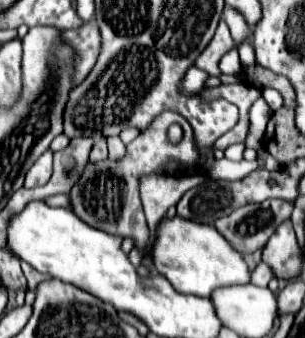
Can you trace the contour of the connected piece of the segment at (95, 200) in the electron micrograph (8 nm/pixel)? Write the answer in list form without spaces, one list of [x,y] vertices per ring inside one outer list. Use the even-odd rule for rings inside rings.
[[[165,111],[161,117],[157,117],[153,121],[153,125],[143,131],[135,141],[131,141],[127,145],[127,155],[123,161],[115,163],[115,161],[101,161],[97,165],[89,163],[89,169],[85,169],[85,175],[81,175],[81,179],[77,181],[77,185],[73,187],[73,191],[69,193],[71,197],[71,207],[73,213],[85,221],[87,225],[107,231],[109,235],[119,235],[119,237],[129,237],[133,239],[133,247],[139,251],[147,251],[147,243],[149,243],[149,229],[145,223],[145,215],[143,215],[143,207],[141,207],[141,199],[139,199],[139,183],[137,177],[139,175],[147,175],[147,173],[155,173],[159,167],[167,165],[169,161],[177,159],[183,165],[195,165],[199,159],[199,151],[193,143],[193,133],[191,133],[191,125],[177,113],[173,111]],[[177,123],[183,129],[183,137],[179,143],[171,143],[169,141],[169,127]]]

